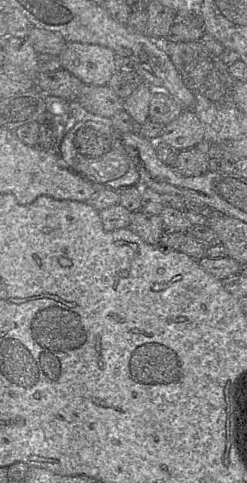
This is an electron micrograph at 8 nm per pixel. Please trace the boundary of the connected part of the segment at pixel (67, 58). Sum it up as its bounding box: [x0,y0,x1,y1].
[59,42,116,85]

